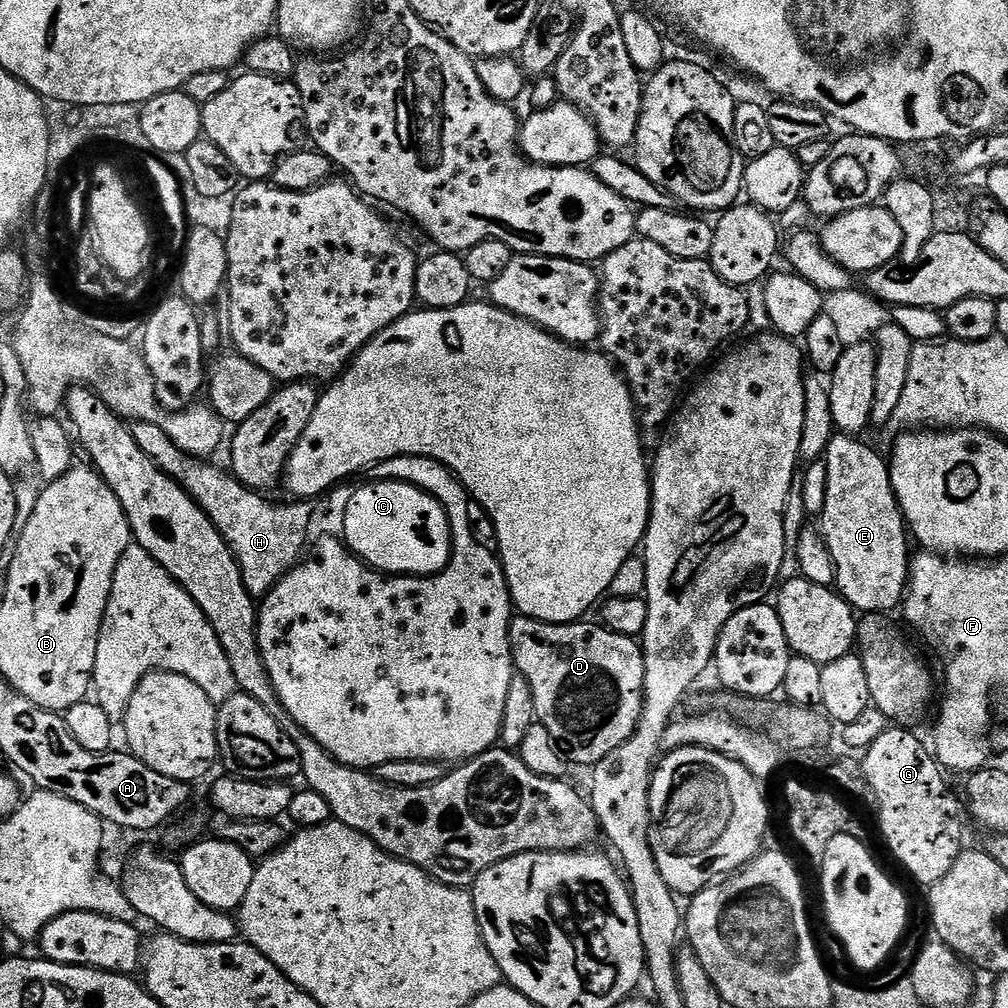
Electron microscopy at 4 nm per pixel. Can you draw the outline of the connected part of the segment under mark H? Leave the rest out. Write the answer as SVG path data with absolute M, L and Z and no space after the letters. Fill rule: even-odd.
M135 421L131 425L134 442L146 453L146 458L150 458L167 476L174 478L190 494L190 498L207 514L210 522L214 522L216 529L222 534L222 538L230 546L238 566L242 570L242 582L246 590L253 598L263 598L268 595L279 580L286 575L291 568L296 567L301 561L304 529L309 529L309 508L301 505L295 506L293 502L286 504L275 504L272 500L267 500L267 495L253 492L242 482L238 482L231 471L219 468L216 464L208 464L207 459L199 456L192 456L184 452L170 440L166 431L159 428L154 422Z

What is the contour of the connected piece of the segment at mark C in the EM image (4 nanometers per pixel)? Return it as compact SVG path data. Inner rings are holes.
M379 480L377 486L364 488L352 500L352 504L348 508L348 538L350 538L352 546L364 554L366 560L380 562L380 560L376 560L376 556L380 556L380 552L370 546L374 546L372 544L374 538L382 538L382 532L380 532L382 528L402 530L402 532L392 532L392 536L400 536L402 542L404 542L404 537L401 534L410 534L412 538L408 538L408 540L415 541L420 540L424 535L428 544L422 550L428 550L428 552L424 552L424 554L428 554L428 570L441 572L447 566L449 557L452 556L452 533L447 529L447 517L444 507L432 497L431 493L423 492L410 483Z

